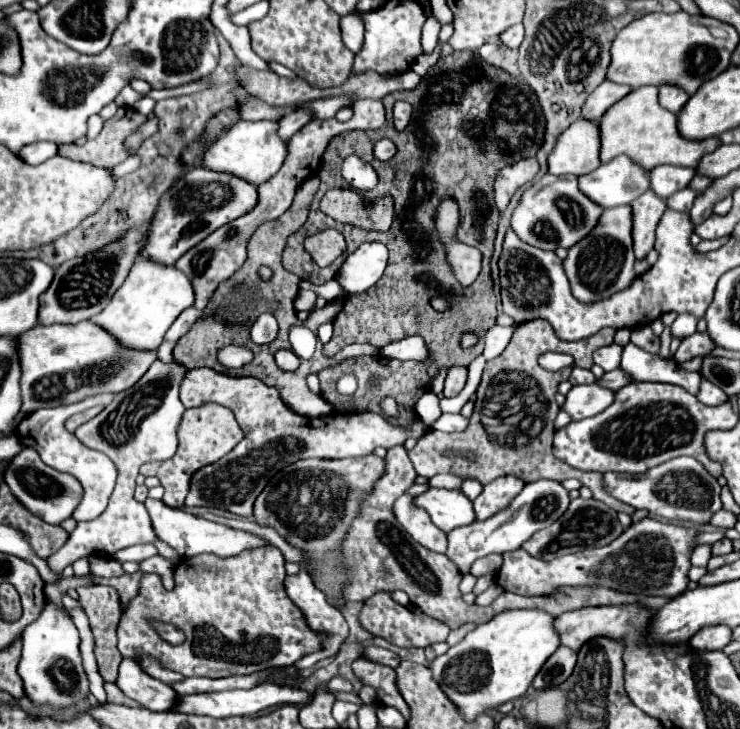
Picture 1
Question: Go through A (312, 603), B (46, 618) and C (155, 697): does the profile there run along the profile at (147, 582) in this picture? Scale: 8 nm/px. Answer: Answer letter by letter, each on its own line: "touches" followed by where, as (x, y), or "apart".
A: touches (304, 620)
B: apart
C: touches (129, 657)

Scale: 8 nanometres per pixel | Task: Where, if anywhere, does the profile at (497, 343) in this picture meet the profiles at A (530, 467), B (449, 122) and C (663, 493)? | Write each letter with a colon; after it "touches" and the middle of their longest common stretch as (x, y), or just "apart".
A: touches (505, 346)
B: touches (484, 339)
C: apart

